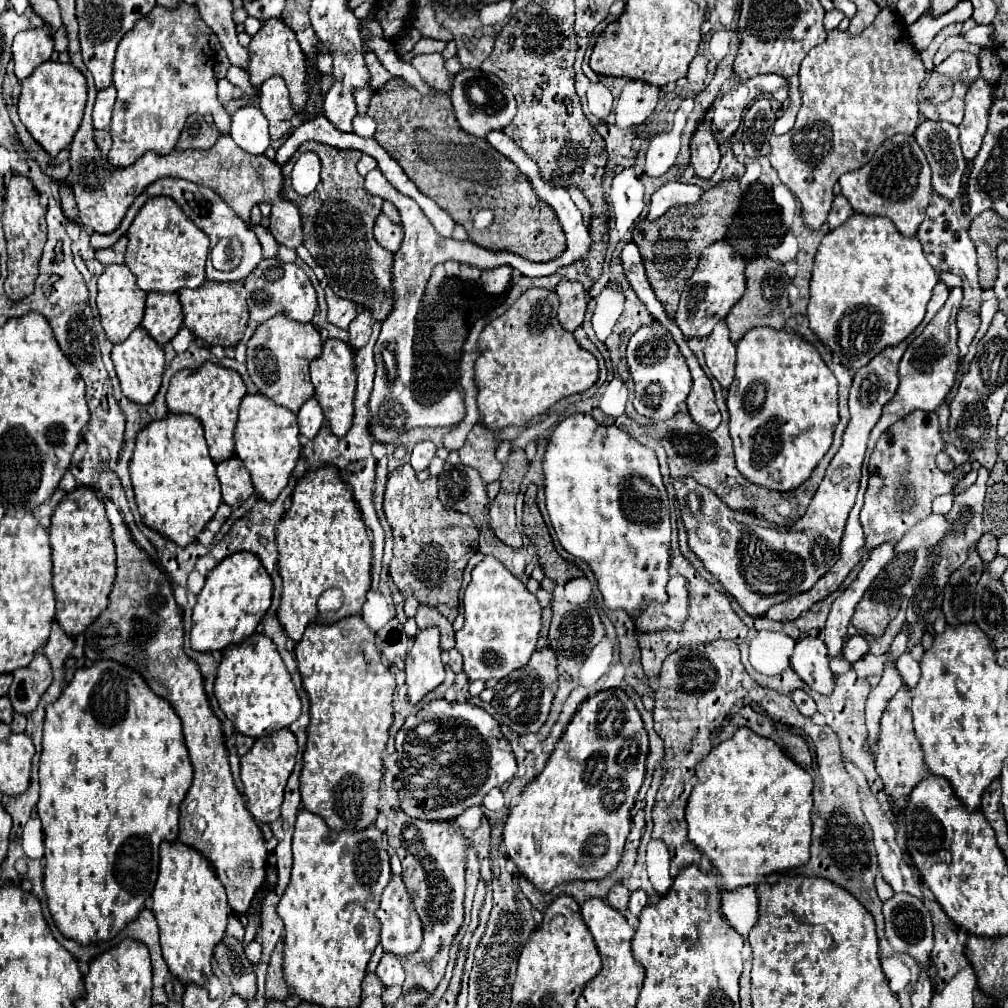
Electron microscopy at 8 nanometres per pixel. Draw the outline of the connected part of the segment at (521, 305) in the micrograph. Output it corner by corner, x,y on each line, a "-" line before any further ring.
528,288
502,316
492,320
478,338
480,356
474,364
474,380
478,386
480,422
498,432
508,426
526,426
532,418
544,414
558,400
588,390
598,380
596,358
580,348
572,332
564,330
558,322
558,294
548,288

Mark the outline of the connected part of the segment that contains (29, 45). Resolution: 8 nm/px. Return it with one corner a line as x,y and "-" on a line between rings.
50,26
42,28
32,28
16,34
14,44
12,44
12,54
14,54
14,74
24,80
34,72
36,66
42,62
50,60
54,52
54,40
52,40
52,30

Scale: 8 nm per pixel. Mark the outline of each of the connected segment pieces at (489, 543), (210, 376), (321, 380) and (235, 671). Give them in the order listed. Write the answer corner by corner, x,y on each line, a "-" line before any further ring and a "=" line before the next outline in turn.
446,462
444,466
444,472
438,476
438,490
440,490
440,500
446,508
454,508
454,510
460,510
464,514
470,514
474,520
476,520
476,526
480,530
480,552
482,554
492,554
496,558
500,558
506,566
512,566
516,554
518,554
518,548
512,548
512,546
506,546
502,544
496,536
494,536
494,530
490,528
490,516
488,516
488,506
490,506
490,498
488,498
488,492
486,492
486,486
484,486
484,480
480,478
480,474
476,474
476,470
472,470
470,466
462,466
462,464
450,464
=
204,362
198,368
186,368
176,372
166,394
166,404
170,412
192,414
202,422
206,432
206,442
210,448
210,458
218,464
234,456
234,426
238,420
238,406
244,394
246,386
236,370
224,368
214,362
=
328,338
324,342
322,354
310,362
310,378
316,390
316,398
324,410
328,426
336,436
344,436
354,418
354,390
356,390
356,352
348,342
338,338
=
252,634
238,646
230,646
222,652
214,694
226,718
240,734
260,738
264,734
288,728
300,716
300,698
294,682
274,646
264,634

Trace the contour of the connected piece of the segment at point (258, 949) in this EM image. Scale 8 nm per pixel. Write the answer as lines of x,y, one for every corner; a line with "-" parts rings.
260,938
252,940
250,944
246,944
246,956
252,964
260,962
260,956
262,956
262,944
260,944

